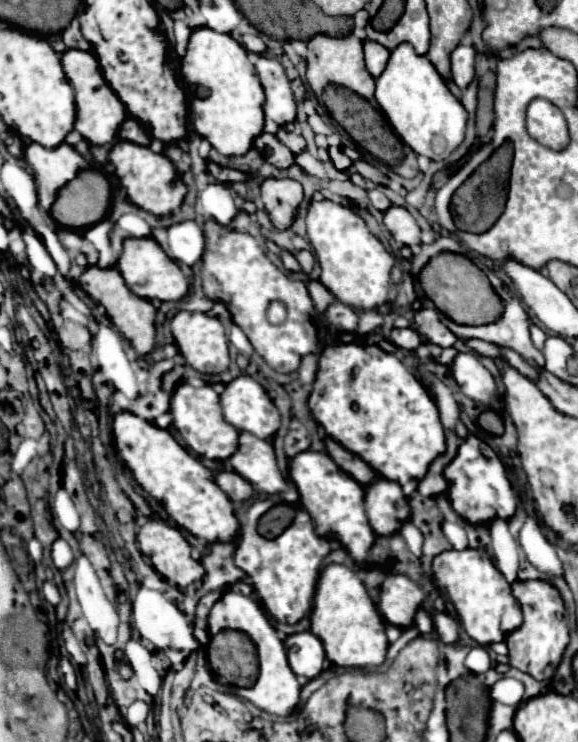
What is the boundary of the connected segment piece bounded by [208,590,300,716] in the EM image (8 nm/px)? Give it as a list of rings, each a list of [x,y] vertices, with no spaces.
[[[226,590],[222,594],[222,598],[212,606],[210,616],[208,616],[208,630],[210,630],[212,636],[218,634],[224,628],[240,630],[240,632],[248,634],[252,638],[252,642],[256,644],[258,658],[260,658],[260,674],[258,674],[254,686],[250,686],[250,688],[236,688],[236,694],[240,698],[250,700],[254,706],[258,706],[264,712],[276,714],[276,716],[288,716],[288,714],[292,714],[294,708],[296,708],[296,704],[298,704],[300,684],[298,684],[292,668],[288,666],[286,648],[284,648],[282,640],[276,636],[276,630],[270,626],[268,618],[260,610],[260,606],[252,598],[244,596],[242,592]]]

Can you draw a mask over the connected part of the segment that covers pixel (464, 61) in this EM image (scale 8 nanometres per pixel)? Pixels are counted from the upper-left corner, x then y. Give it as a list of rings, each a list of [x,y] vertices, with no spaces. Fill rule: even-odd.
[[[460,44],[452,52],[452,80],[460,88],[466,88],[474,78],[474,58],[476,58],[476,50],[472,46]]]

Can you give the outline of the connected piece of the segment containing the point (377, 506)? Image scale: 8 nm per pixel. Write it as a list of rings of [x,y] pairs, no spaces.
[[[378,476],[374,484],[366,484],[364,492],[366,516],[378,536],[390,536],[398,532],[402,522],[410,518],[410,506],[398,482]]]

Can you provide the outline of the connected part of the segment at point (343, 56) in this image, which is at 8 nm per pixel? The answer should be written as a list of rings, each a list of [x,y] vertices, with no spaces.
[[[318,34],[308,42],[308,72],[306,72],[308,84],[314,90],[318,98],[322,98],[324,90],[330,84],[342,86],[362,98],[366,98],[370,104],[376,104],[374,100],[374,78],[370,72],[366,72],[364,64],[364,52],[362,52],[362,40],[358,40],[354,34],[346,38],[332,38],[326,34]]]

